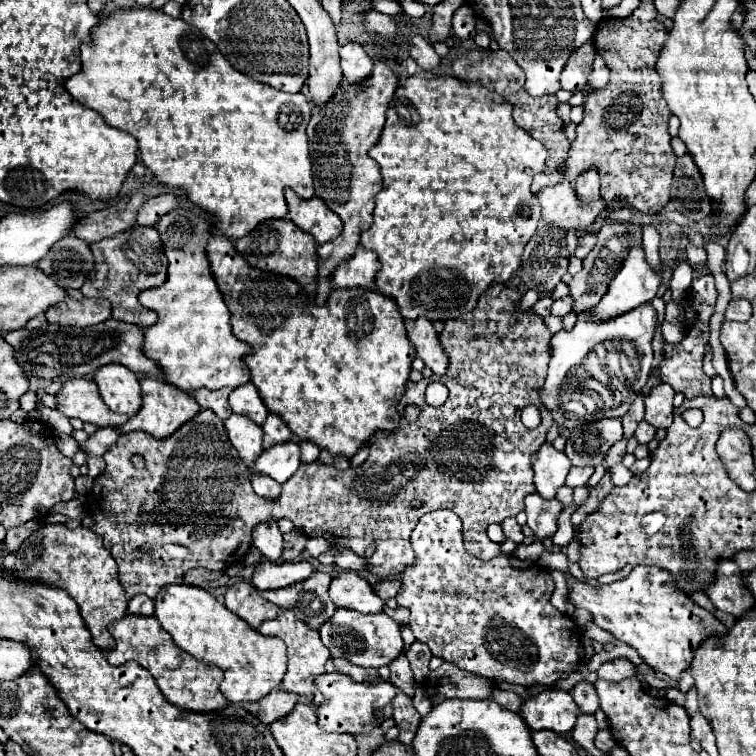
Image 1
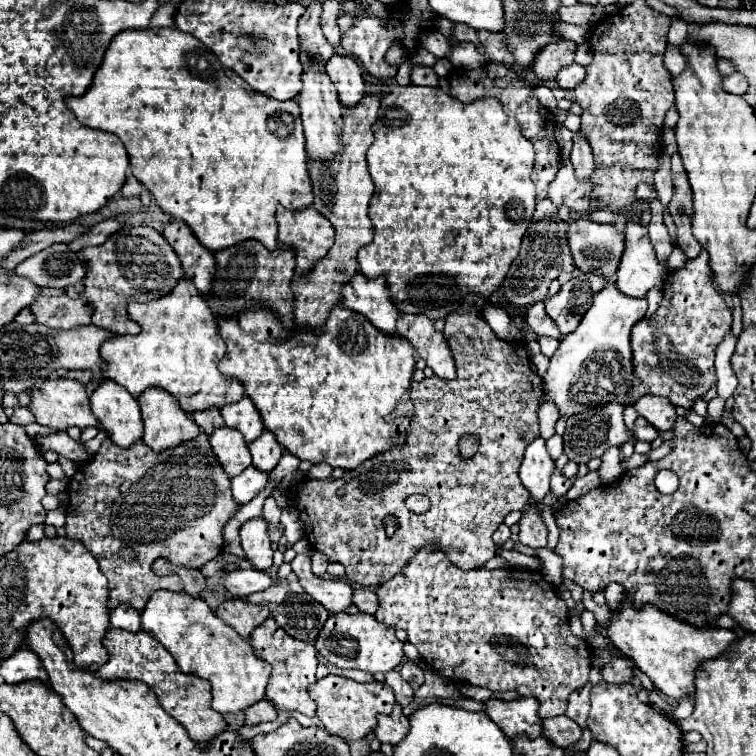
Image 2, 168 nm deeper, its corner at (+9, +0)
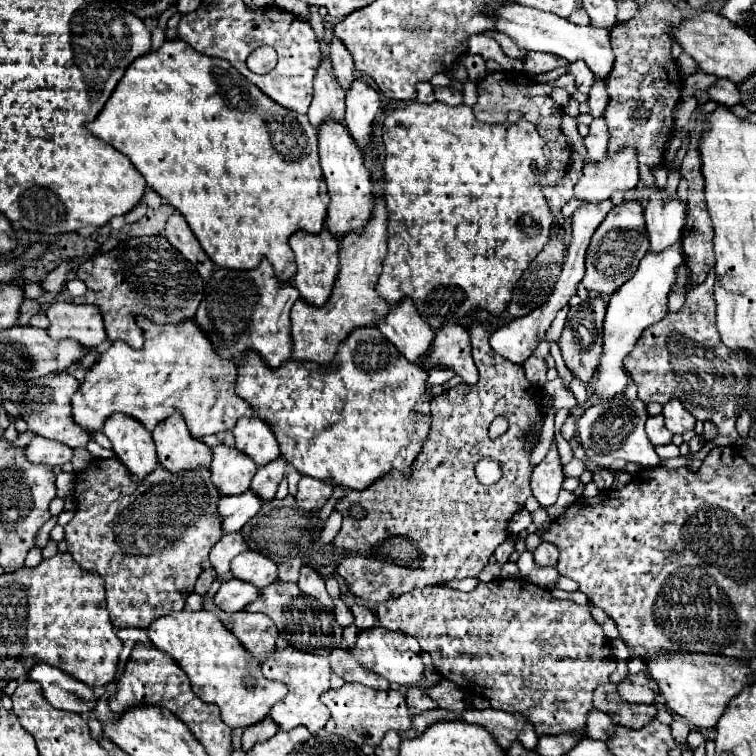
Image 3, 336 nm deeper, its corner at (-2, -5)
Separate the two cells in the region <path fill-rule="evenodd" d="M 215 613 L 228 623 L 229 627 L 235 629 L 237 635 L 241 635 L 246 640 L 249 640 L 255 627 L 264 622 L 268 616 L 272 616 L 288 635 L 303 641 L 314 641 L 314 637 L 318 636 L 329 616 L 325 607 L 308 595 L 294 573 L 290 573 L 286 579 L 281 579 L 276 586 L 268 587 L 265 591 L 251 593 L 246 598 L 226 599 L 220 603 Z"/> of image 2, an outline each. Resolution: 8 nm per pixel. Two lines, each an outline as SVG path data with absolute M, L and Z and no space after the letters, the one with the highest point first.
M290 573L286 579L281 579L276 586L268 587L262 592L251 593L243 600L249 604L267 607L272 618L284 628L284 631L288 632L288 635L303 641L314 641L314 637L318 636L318 632L321 631L321 627L324 627L324 622L329 616L325 607L308 595L294 573Z
M243 598L226 599L215 610L216 615L236 630L237 635L249 640L252 631L271 616L267 607L249 604Z

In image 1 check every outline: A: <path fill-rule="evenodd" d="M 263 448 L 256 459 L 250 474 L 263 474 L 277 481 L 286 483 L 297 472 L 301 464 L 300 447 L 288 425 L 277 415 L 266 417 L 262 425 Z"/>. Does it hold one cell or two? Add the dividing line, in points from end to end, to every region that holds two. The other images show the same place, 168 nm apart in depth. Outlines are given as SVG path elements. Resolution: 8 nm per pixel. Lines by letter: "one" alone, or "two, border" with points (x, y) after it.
A: two, border (292, 440), (280, 442), (264, 450)

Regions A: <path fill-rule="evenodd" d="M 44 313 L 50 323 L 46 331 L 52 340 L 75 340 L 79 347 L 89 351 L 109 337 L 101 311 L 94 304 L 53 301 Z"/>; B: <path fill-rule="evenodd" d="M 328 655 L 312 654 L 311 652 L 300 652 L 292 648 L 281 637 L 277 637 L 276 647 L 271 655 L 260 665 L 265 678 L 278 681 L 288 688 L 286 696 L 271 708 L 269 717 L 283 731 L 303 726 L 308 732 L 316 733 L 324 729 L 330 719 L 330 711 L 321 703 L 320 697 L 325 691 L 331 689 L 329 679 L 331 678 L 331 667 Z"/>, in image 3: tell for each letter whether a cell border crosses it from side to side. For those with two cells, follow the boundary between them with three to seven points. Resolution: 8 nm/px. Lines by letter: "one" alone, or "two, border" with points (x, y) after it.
A: one
B: one

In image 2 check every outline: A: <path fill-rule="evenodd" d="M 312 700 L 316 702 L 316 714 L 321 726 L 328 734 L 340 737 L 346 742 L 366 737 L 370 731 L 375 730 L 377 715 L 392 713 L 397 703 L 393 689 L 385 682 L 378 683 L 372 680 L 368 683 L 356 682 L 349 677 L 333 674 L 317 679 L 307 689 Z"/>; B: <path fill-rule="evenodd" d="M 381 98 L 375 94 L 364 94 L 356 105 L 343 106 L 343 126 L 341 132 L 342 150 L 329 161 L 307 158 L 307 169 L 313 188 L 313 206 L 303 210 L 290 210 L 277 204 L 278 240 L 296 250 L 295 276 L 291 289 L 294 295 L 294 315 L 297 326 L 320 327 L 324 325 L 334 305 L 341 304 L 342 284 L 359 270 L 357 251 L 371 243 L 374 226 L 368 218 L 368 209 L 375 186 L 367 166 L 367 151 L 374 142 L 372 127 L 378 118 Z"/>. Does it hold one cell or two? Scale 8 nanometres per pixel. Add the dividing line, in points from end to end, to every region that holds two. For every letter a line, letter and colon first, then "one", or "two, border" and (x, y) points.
A: one
B: two, border (312, 206), (333, 227), (334, 240), (327, 251), (310, 268), (296, 275)

